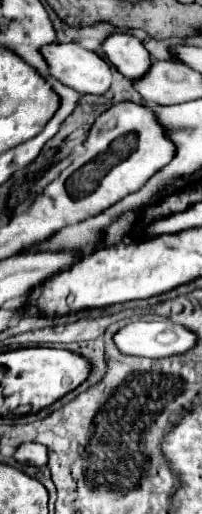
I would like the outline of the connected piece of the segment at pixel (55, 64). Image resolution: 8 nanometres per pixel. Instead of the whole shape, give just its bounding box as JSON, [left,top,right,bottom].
[42,43,112,95]

